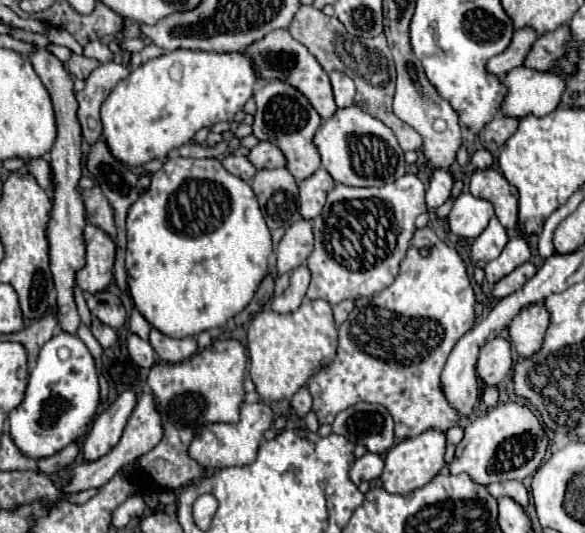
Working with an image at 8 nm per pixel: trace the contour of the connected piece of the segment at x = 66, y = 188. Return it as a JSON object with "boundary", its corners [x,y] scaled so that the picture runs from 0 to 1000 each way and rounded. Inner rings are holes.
{"boundary":[[[60,92],[53,103],[46,103],[56,129],[70,144],[74,159],[80,163],[94,220],[97,220],[97,261],[87,280],[87,321],[97,343],[97,355],[91,362],[91,396],[87,415],[80,426],[80,448],[84,448],[84,478],[87,478],[87,512],[97,542],[97,598],[108,621],[132,625],[135,614],[135,587],[125,565],[125,535],[128,535],[128,508],[145,497],[145,456],[142,456],[142,422],[145,422],[145,396],[142,377],[135,366],[135,332],[138,332],[138,238],[132,223],[132,186],[125,171],[125,148],[108,126],[108,118],[80,92]]]}

